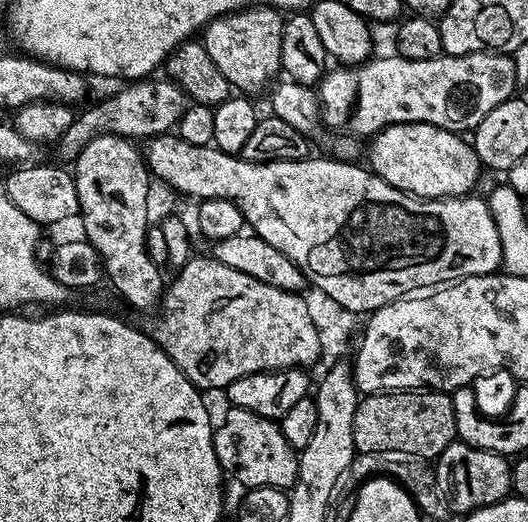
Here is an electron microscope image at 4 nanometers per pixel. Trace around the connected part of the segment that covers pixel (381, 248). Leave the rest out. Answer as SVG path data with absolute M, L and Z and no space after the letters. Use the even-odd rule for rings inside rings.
M171 132L161 133L159 137L147 138L143 146L142 156L148 166L149 174L160 181L165 181L172 189L177 189L180 193L185 193L188 197L195 199L226 199L238 207L244 216L244 224L255 236L266 239L270 247L282 251L286 259L290 259L304 273L307 284L316 286L330 295L335 302L340 303L342 307L350 310L355 315L371 315L382 306L390 304L391 301L397 301L400 297L419 294L421 291L431 290L433 287L439 287L445 283L461 281L464 277L473 277L474 275L486 275L487 273L497 272L501 268L502 261L502 239L500 238L498 227L488 210L487 200L483 196L465 195L463 197L414 197L410 193L403 193L401 189L390 187L377 173L372 172L371 168L365 167L360 163L351 161L338 161L331 156L315 157L309 155L303 161L263 161L254 163L235 153L223 153L212 145L195 145L186 143L178 135Z

